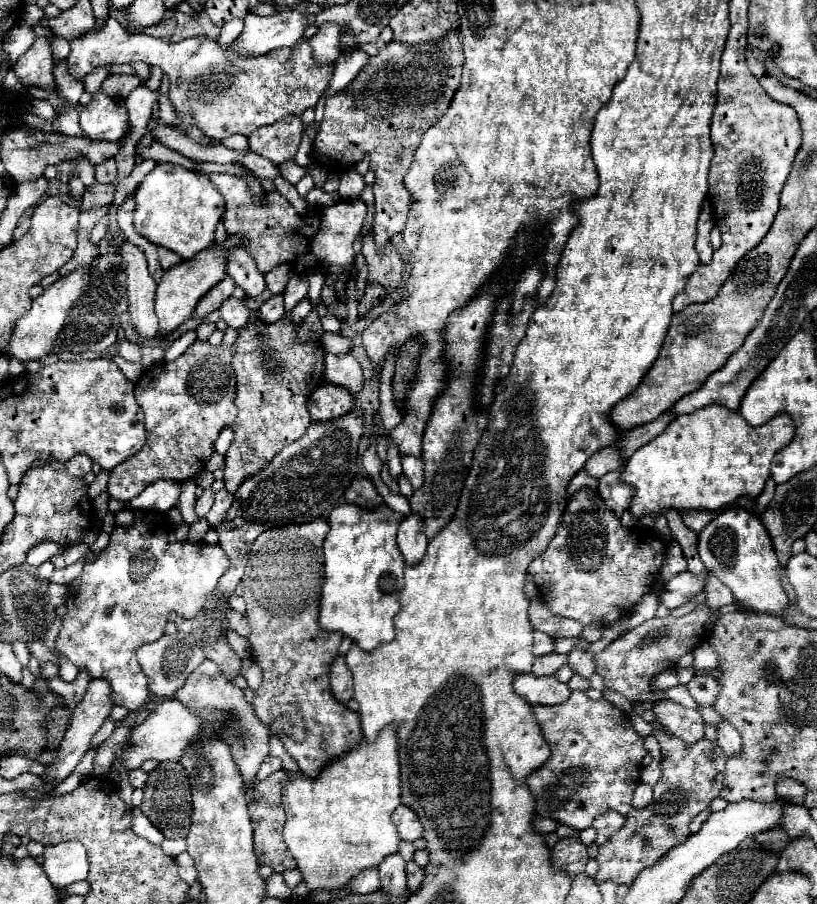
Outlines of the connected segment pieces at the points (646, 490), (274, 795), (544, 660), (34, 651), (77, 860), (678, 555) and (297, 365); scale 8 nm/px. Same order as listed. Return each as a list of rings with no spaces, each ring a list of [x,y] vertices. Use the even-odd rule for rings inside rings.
[[[712,403],[710,407],[702,407],[690,415],[678,415],[664,433],[660,433],[650,445],[644,445],[626,461],[622,471],[622,481],[628,481],[634,487],[634,497],[630,505],[630,513],[634,517],[644,513],[660,513],[666,507],[674,507],[678,511],[684,509],[708,509],[716,511],[722,505],[748,495],[758,497],[764,489],[764,483],[770,475],[770,461],[778,449],[782,449],[794,435],[794,421],[790,425],[788,413],[774,415],[766,425],[752,427],[746,425],[746,419],[738,411],[730,411]]]
[[[280,769],[276,773],[272,773],[270,777],[266,777],[264,781],[256,783],[252,789],[246,791],[246,799],[248,799],[248,811],[252,817],[252,825],[254,825],[254,853],[258,857],[260,865],[268,865],[272,867],[276,873],[282,873],[286,869],[294,869],[294,857],[290,857],[290,851],[286,849],[284,837],[282,837],[282,827],[284,827],[284,809],[282,809],[282,797],[280,797],[280,781],[286,777],[286,771]]]
[[[548,653],[548,655],[540,655],[536,657],[534,665],[532,665],[532,673],[534,675],[554,675],[556,669],[560,665],[564,665],[568,661],[566,655],[560,655],[560,653]]]
[[[40,639],[28,641],[28,651],[30,651],[32,657],[36,657],[36,659],[40,661],[40,665],[44,665],[44,663],[60,665],[60,657],[58,657],[56,653],[52,653],[52,651],[44,645],[44,641],[40,641]]]
[[[66,841],[50,845],[44,851],[44,871],[54,887],[66,887],[88,877],[88,857],[80,843]]]
[[[670,541],[668,543],[668,549],[666,549],[666,561],[660,569],[660,577],[662,579],[670,579],[678,573],[684,573],[686,571],[686,559],[684,559],[684,553],[682,549],[678,547],[678,541]]]
[[[250,311],[250,321],[238,331],[232,367],[236,373],[236,407],[238,417],[232,425],[234,441],[226,453],[224,481],[230,493],[240,483],[258,473],[286,443],[300,439],[310,425],[306,399],[324,379],[324,349],[320,339],[302,341],[296,331],[302,323],[292,321],[288,311],[276,323],[262,323],[258,311]]]

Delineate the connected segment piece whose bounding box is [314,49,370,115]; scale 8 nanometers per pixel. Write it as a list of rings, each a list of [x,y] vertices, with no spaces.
[[[354,49],[352,53],[342,53],[336,61],[334,67],[334,75],[330,79],[330,85],[326,89],[326,93],[322,93],[318,105],[314,107],[316,111],[320,111],[320,115],[324,115],[324,105],[326,101],[334,95],[334,93],[342,93],[342,89],[346,89],[346,85],[350,85],[350,81],[360,73],[360,69],[366,65],[366,59],[370,59],[368,53]]]

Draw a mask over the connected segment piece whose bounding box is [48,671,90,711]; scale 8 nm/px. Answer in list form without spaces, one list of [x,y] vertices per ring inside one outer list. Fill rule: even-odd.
[[[80,671],[78,677],[76,677],[72,683],[64,683],[62,679],[50,679],[50,681],[48,681],[50,689],[52,689],[54,693],[58,693],[58,695],[70,705],[72,711],[74,711],[74,707],[80,703],[80,699],[84,697],[88,683],[90,683],[90,677],[88,677],[86,671]]]

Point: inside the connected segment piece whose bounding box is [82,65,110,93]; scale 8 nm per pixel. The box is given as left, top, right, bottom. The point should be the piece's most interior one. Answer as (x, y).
(92, 81)

